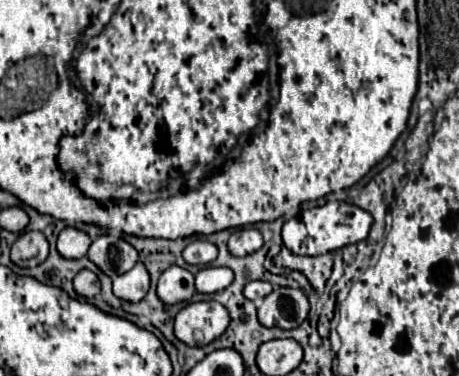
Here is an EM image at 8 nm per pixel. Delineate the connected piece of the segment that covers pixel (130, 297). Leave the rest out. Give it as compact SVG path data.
M140 261L128 273L114 279L114 295L128 303L138 303L140 299L144 299L148 287L150 287L150 277Z

